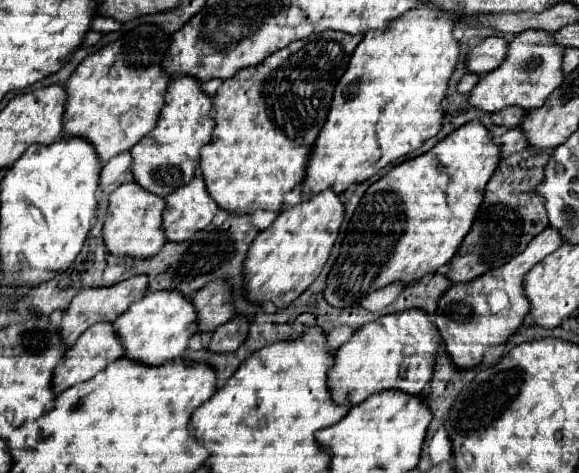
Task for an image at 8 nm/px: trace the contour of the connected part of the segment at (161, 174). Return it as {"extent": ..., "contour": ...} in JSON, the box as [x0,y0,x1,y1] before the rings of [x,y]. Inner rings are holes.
{"extent":[130,77,214,197],"contour":[[[176,77],[176,79],[172,79],[168,83],[166,95],[164,95],[164,109],[158,115],[156,127],[150,131],[150,139],[142,139],[140,143],[136,143],[130,149],[130,155],[132,155],[132,165],[130,165],[132,177],[148,193],[154,193],[158,197],[166,197],[166,195],[174,193],[176,189],[180,189],[182,185],[186,185],[194,177],[194,173],[196,173],[200,149],[210,141],[210,135],[214,131],[214,119],[210,117],[212,97],[202,93],[200,87],[202,85],[198,85],[198,81],[190,81],[190,77]]]}

